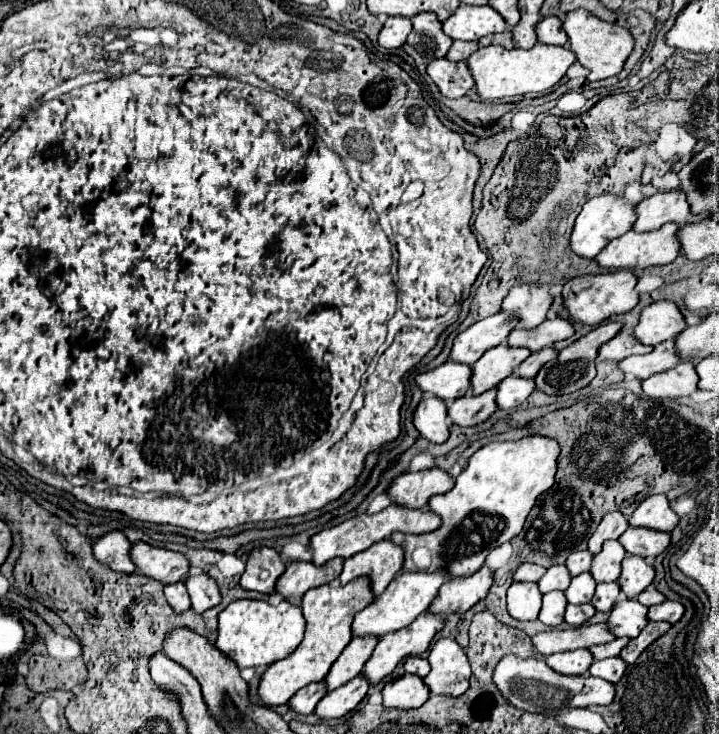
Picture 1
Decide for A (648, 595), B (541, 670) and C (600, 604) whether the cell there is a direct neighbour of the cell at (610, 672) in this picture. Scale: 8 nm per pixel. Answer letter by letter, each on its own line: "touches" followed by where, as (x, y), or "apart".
A: apart
B: touches (601, 678)
C: apart

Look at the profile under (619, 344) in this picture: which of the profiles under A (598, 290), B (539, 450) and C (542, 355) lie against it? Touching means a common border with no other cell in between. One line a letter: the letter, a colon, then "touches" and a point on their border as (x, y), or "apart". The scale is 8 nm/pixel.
A: apart
B: apart
C: apart

